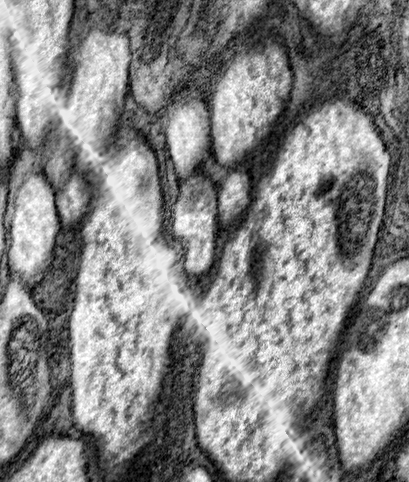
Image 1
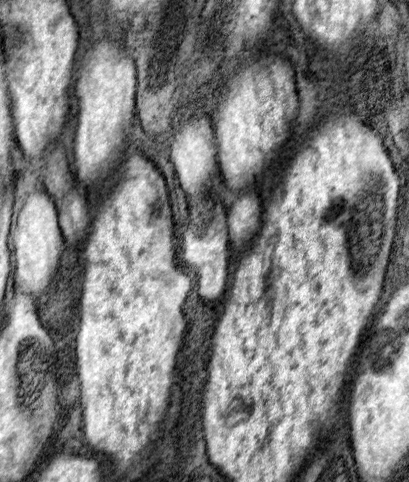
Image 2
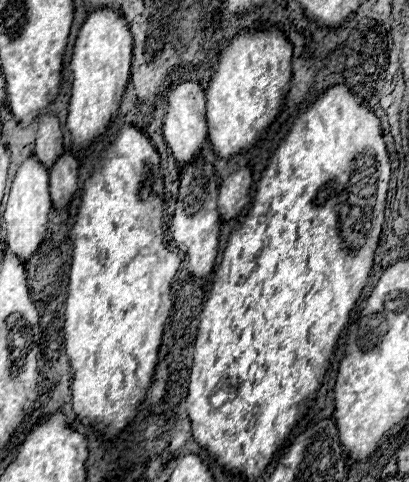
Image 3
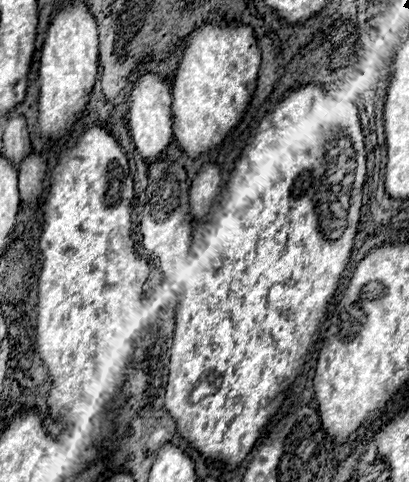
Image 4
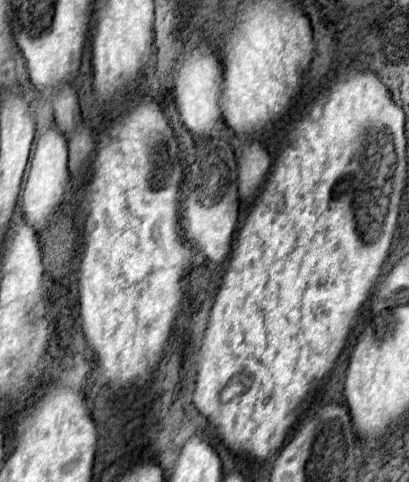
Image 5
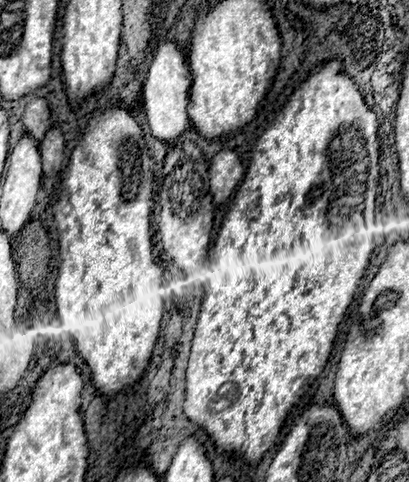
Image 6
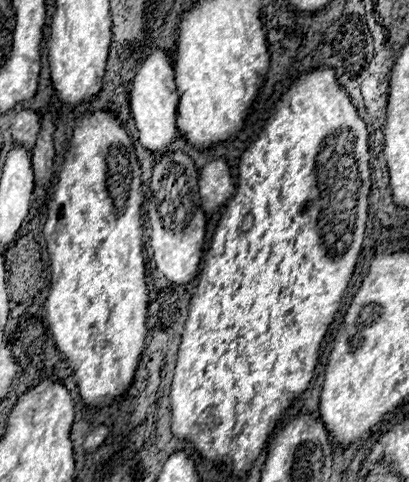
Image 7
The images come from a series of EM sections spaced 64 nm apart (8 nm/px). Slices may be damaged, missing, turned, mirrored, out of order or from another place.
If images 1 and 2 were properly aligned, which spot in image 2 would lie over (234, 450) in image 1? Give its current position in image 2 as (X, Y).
(245, 466)

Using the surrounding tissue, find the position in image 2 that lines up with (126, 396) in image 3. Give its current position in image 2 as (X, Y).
(139, 420)

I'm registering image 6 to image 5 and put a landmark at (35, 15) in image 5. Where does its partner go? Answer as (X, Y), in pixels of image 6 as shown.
(4, 32)

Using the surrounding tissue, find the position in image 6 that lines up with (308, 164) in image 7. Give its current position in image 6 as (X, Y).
(315, 150)

